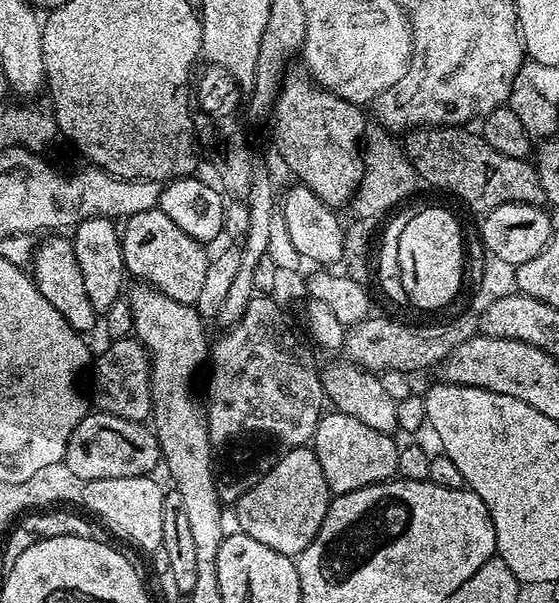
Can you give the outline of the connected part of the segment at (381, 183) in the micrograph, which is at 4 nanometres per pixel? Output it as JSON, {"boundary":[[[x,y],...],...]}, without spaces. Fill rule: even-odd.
{"boundary":[[[381,127],[368,128],[362,146],[363,178],[353,198],[355,218],[346,222],[343,231],[343,260],[346,276],[354,281],[370,282],[373,277],[373,239],[385,218],[400,203],[420,192],[421,178],[407,150],[394,136]],[[419,189],[419,190],[418,190]],[[376,228],[376,229],[375,229]],[[370,279],[370,280],[369,280]]]}

